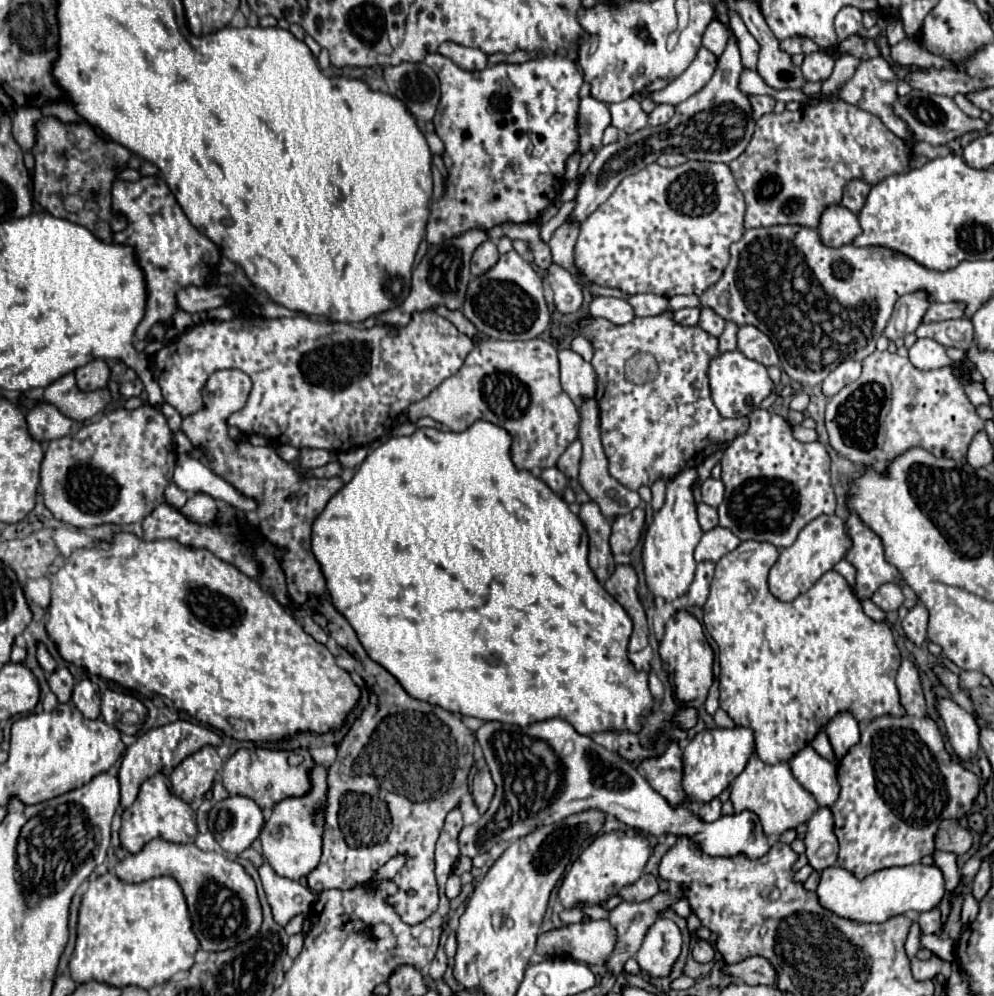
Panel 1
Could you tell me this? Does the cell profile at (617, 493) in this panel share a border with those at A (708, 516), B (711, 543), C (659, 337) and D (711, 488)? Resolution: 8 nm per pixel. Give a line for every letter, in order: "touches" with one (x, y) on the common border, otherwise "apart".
A: apart
B: apart
C: touches (604, 451)
D: apart

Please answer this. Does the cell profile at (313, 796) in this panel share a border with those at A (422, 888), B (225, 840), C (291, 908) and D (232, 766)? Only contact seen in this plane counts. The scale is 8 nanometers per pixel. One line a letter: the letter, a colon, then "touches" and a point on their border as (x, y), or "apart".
A: touches (324, 825)
B: touches (261, 830)
C: touches (279, 874)
D: touches (301, 794)

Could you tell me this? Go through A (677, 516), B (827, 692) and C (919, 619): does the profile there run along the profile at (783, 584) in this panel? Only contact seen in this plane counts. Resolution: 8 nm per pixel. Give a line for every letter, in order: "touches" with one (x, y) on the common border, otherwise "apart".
A: apart
B: touches (799, 594)
C: apart

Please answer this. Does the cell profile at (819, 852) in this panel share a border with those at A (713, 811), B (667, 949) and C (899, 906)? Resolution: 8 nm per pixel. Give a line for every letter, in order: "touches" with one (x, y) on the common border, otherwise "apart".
A: apart
B: apart
C: touches (828, 866)

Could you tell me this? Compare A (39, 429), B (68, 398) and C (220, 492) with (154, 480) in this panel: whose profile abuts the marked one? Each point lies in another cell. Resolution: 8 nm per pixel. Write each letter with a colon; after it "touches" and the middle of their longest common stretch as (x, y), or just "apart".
A: touches (57, 438)
B: touches (96, 416)
C: touches (174, 467)

